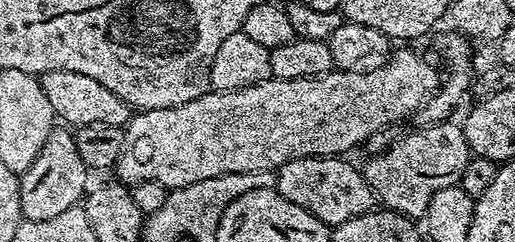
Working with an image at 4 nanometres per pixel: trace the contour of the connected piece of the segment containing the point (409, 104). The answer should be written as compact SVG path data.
M400 47L400 50L397 48L387 60L376 66L378 66L377 69L368 67L363 71L355 72L333 71L321 77L307 77L306 79L286 79L285 81L269 79L257 85L242 87L241 89L209 91L203 93L198 99L190 99L190 103L182 103L178 107L146 109L133 112L128 118L127 125L123 126L124 142L122 143L122 151L116 157L116 164L114 166L115 176L129 187L138 183L162 183L171 191L186 187L190 183L202 183L202 179L214 179L218 175L275 171L281 165L290 163L294 159L302 159L303 157L335 157L347 154L347 149L352 149L355 145L363 146L368 138L374 136L375 133L384 133L387 130L387 125L392 125L395 121L404 121L411 113L419 114L424 106L427 105L429 97L433 96L442 84L442 77L438 69L438 74L436 74L435 67L422 54L415 53L412 47Z

